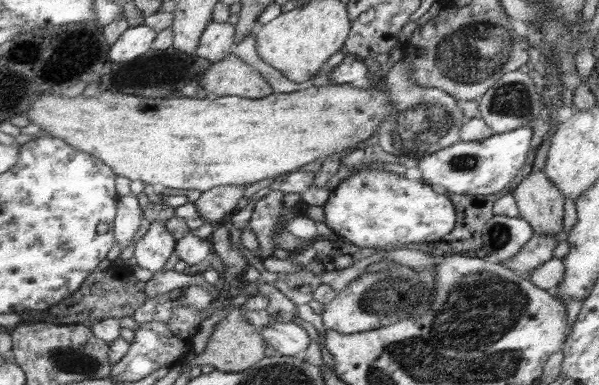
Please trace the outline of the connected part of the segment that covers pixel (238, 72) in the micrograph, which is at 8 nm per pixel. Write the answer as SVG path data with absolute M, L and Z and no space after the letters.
M232 54L211 63L210 68L203 72L199 85L210 97L232 95L261 99L273 93L272 85L258 69Z

